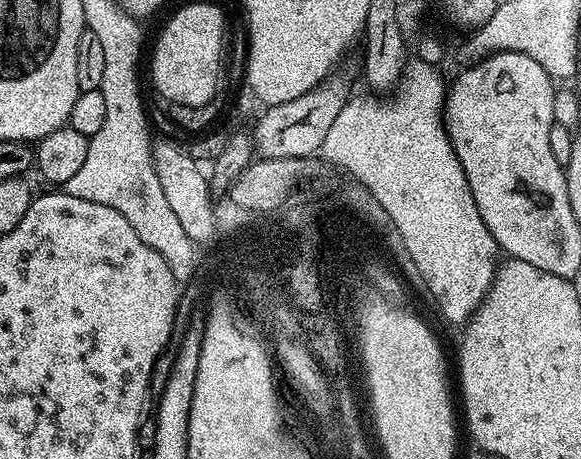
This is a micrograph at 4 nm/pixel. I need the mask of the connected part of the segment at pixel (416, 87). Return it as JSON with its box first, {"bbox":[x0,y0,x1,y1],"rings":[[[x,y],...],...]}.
{"bbox":[321,58,501,326],"rings":[[[418,58],[412,59],[404,71],[399,87],[394,89],[390,98],[371,98],[375,100],[359,100],[356,102],[355,136],[338,136],[338,134],[327,136],[321,149],[321,156],[328,165],[336,164],[337,167],[344,168],[347,171],[345,173],[348,177],[364,183],[369,188],[369,193],[373,194],[381,202],[386,213],[393,218],[393,223],[397,226],[397,233],[401,236],[401,242],[407,252],[406,259],[416,264],[425,288],[431,291],[431,296],[435,299],[435,304],[439,307],[440,314],[445,319],[459,324],[458,326],[463,326],[471,319],[471,315],[482,306],[483,301],[487,299],[487,293],[491,291],[494,285],[495,273],[501,263],[501,249],[498,242],[493,238],[493,234],[489,234],[489,226],[485,226],[485,222],[481,218],[481,210],[477,210],[477,202],[473,202],[473,194],[469,190],[469,182],[465,178],[465,170],[461,170],[461,162],[453,150],[451,139],[447,137],[447,126],[443,123],[443,105],[447,99],[448,85],[445,80],[443,84],[443,76],[438,72],[439,70],[436,65],[426,64],[425,61]]]}

